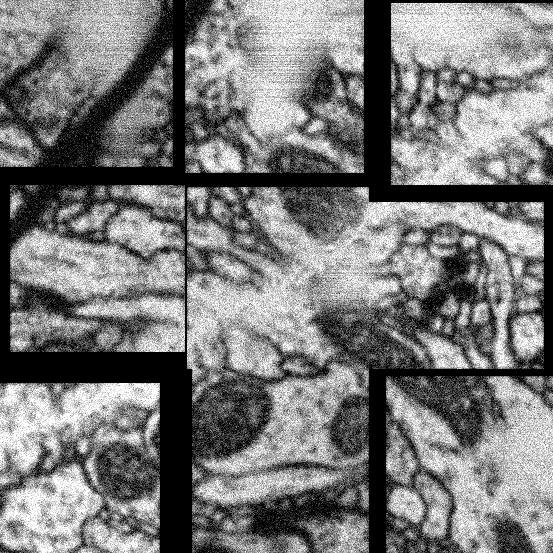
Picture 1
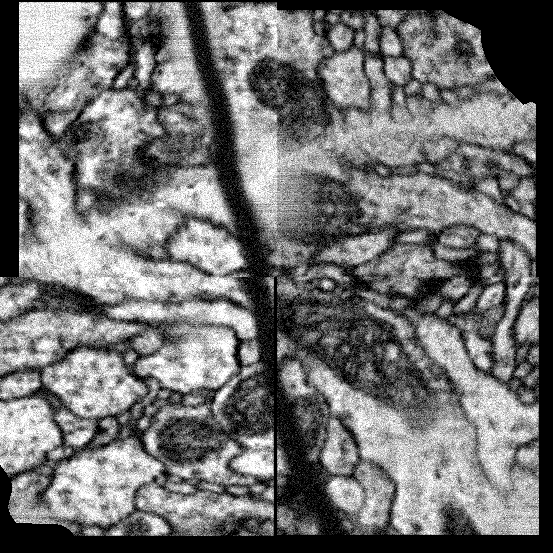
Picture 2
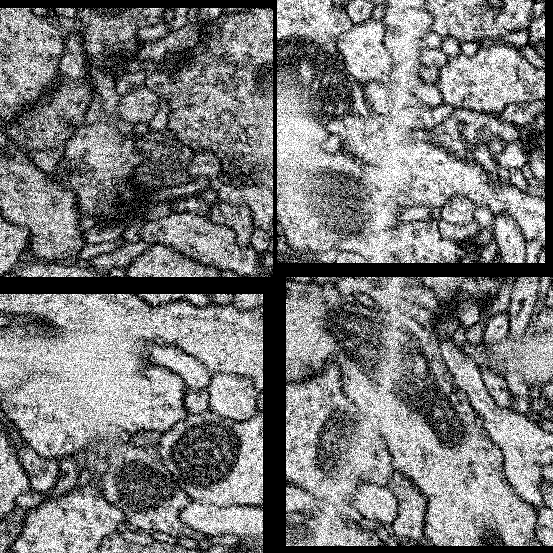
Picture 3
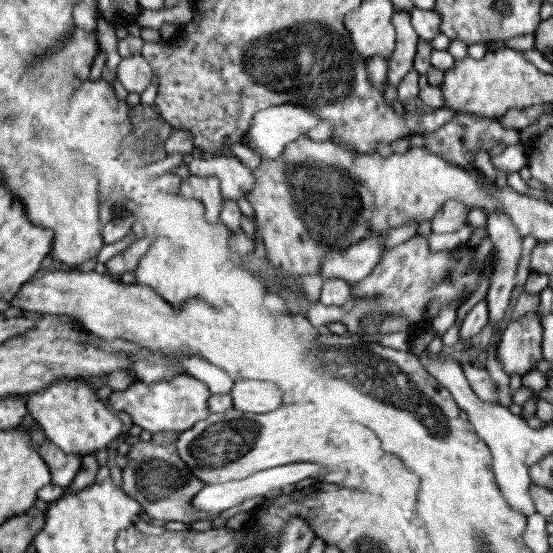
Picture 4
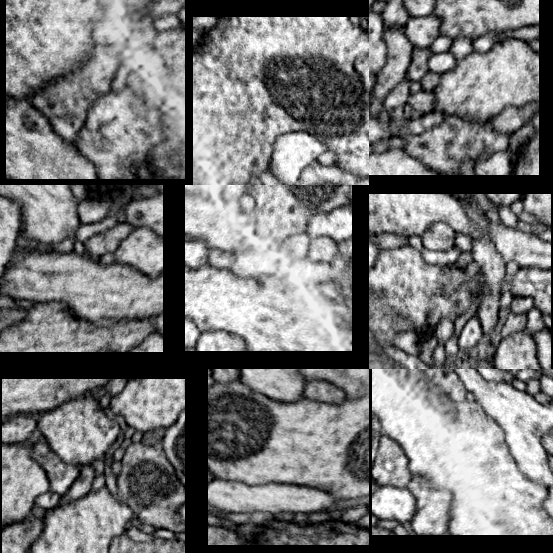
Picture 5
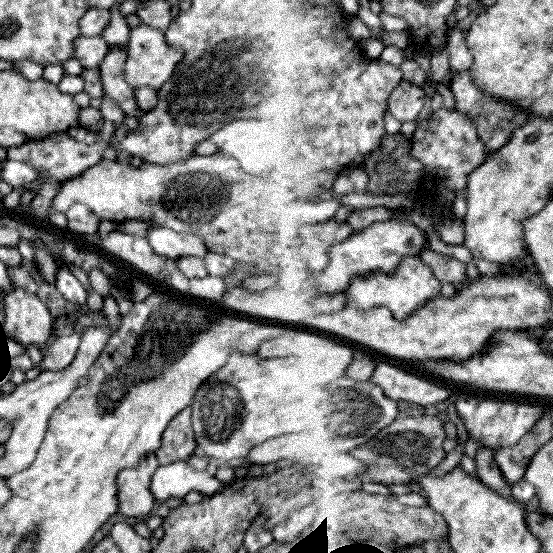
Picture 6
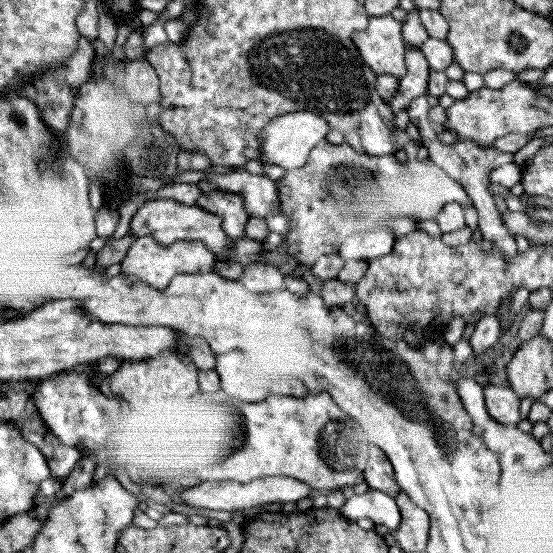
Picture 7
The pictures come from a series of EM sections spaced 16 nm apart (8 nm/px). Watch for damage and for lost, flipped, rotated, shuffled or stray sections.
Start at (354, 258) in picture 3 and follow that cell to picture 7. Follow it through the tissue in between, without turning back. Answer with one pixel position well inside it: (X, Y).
(350, 273)

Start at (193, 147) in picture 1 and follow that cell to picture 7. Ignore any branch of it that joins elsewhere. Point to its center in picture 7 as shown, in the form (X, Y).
(259, 190)

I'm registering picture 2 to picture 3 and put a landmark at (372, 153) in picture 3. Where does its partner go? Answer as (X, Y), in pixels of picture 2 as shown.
(360, 159)

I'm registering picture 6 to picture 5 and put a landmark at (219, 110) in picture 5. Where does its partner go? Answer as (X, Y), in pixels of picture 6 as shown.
(339, 120)

